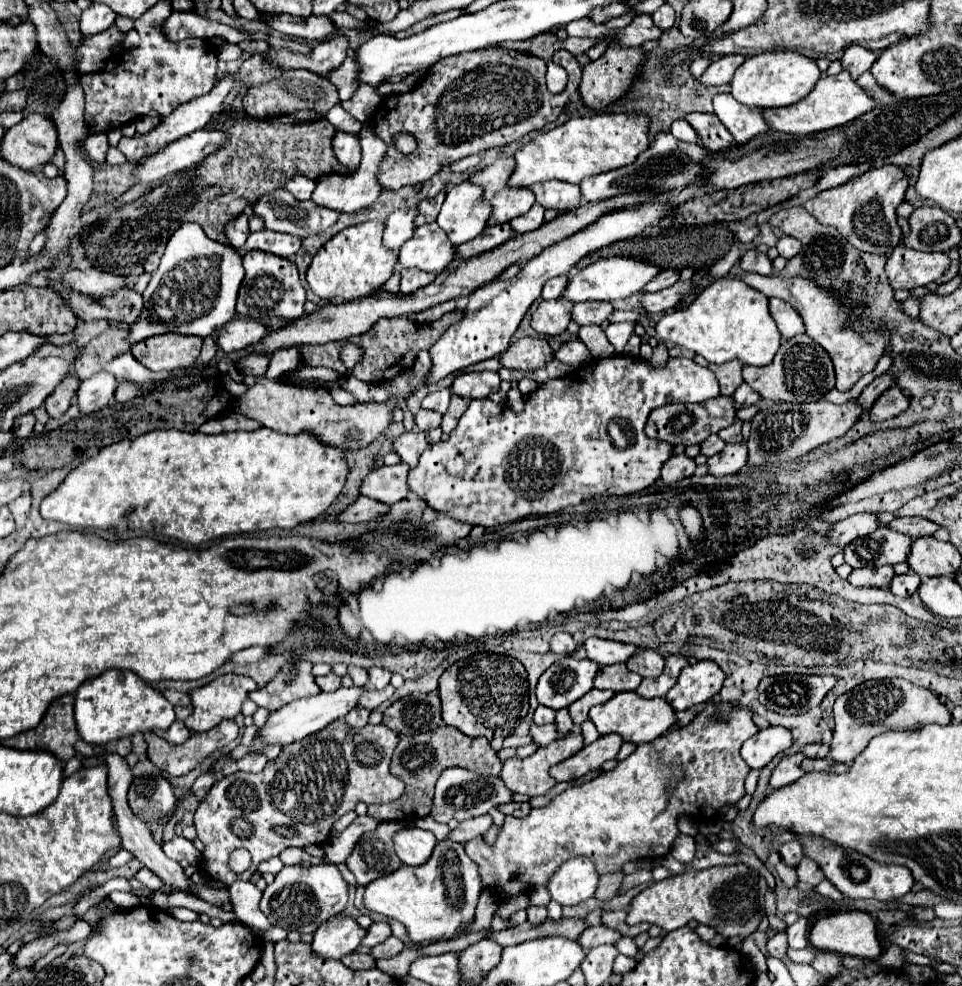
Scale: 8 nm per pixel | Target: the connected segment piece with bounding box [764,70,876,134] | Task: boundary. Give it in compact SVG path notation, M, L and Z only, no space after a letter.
M842 70L836 76L822 76L806 100L796 102L794 106L764 110L764 114L766 114L768 126L774 130L780 130L786 134L814 134L814 132L822 132L828 128L844 126L874 108L876 108L876 100L870 98L866 94L866 90L862 90L850 78L850 74L846 70Z

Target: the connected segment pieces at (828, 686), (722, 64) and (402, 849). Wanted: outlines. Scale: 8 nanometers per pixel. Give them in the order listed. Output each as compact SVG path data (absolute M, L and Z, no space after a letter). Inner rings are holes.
M780 674L762 678L758 692L760 704L778 714L806 714L820 706L824 696L836 686L836 676Z
M732 54L730 58L718 58L718 62L712 62L706 72L700 76L700 84L706 86L706 88L720 88L720 86L726 86L736 68L744 62L746 58L742 58L740 54Z
M402 828L394 834L392 840L394 840L394 850L398 858L406 866L424 864L436 846L434 834L420 828Z

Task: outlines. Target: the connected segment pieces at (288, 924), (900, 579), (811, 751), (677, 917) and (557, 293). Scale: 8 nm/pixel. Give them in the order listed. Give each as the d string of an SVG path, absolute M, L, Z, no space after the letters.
M332 864L304 866L284 866L272 884L266 886L260 900L260 910L266 918L284 930L296 930L300 934L314 932L322 922L332 916L342 914L348 900L348 884L340 876L338 868Z
M904 574L904 576L894 576L892 582L890 582L890 590L896 594L896 596L912 596L918 586L920 586L922 578L918 574Z
M808 744L804 748L806 758L826 758L828 756L828 746L826 744Z
M746 864L716 866L702 872L694 870L688 874L670 876L662 882L644 888L632 900L626 922L630 926L648 922L664 928L666 932L672 932L676 928L686 926L690 920L696 920L700 924L712 926L724 938L732 938L732 936L746 938L760 924L762 910L764 910L764 894L766 894L764 878L752 868L748 868Z
M556 276L556 278L550 278L550 280L544 284L542 298L544 298L544 300L560 298L560 296L564 294L566 286L568 286L568 276Z

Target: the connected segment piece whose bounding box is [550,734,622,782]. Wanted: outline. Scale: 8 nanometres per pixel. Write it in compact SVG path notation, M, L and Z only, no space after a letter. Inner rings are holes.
M606 734L600 736L596 742L584 746L578 754L566 758L564 762L550 768L550 776L556 782L566 782L572 778L580 778L590 770L600 768L606 760L616 758L618 750L622 746L622 736L618 734Z

